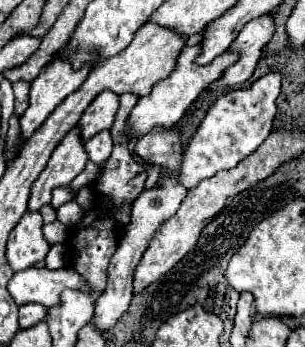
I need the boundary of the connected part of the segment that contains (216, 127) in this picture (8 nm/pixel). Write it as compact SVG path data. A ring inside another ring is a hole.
M268 73L248 89L230 91L214 101L202 119L196 135L190 139L182 159L182 185L196 187L202 179L212 177L222 169L232 169L240 159L254 153L270 135L272 119L276 113L276 97L280 93L280 75Z

